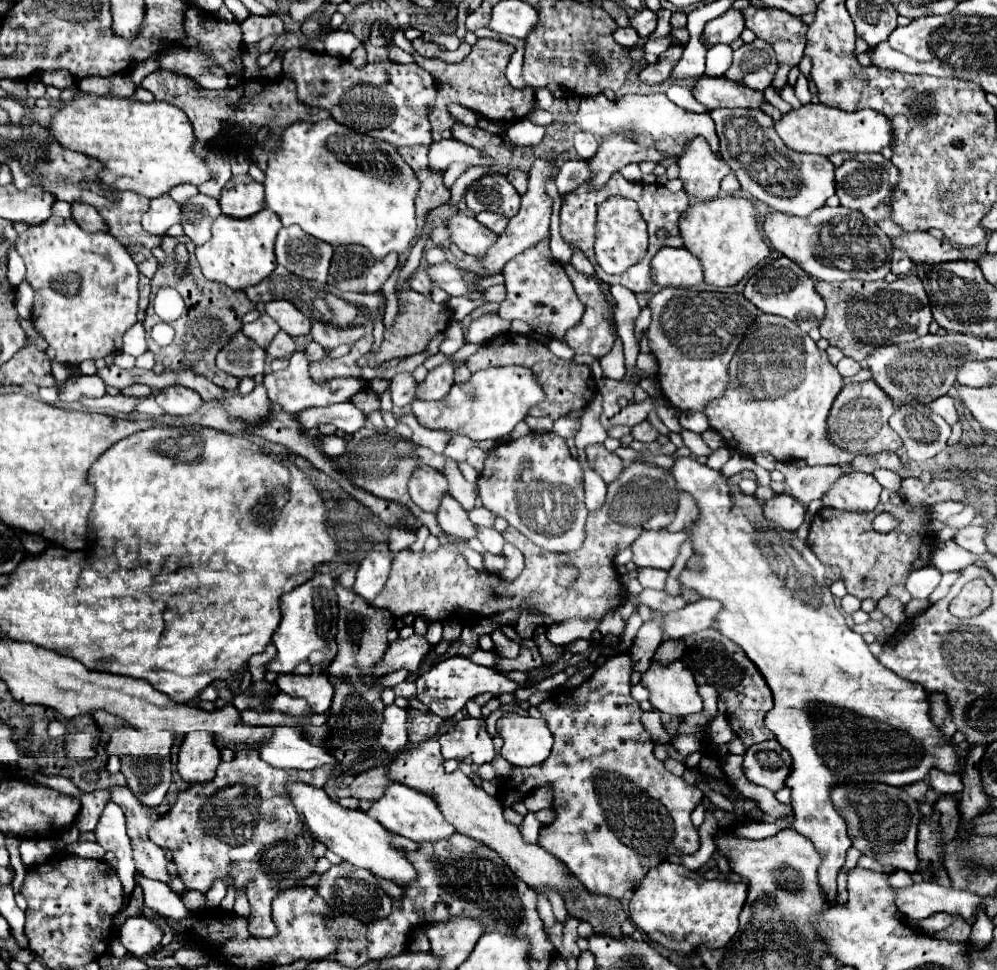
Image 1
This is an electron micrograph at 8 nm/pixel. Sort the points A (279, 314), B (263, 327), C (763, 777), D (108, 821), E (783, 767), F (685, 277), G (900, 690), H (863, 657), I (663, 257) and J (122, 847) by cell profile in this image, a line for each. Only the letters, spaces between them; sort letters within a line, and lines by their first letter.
A
B
C E
D J
F I
G H

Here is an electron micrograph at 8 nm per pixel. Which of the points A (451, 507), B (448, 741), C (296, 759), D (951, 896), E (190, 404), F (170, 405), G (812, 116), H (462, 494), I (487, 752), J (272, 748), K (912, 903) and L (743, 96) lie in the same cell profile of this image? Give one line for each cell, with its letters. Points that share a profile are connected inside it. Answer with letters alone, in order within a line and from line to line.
A
B I
C J
D K
E F
G
H
L

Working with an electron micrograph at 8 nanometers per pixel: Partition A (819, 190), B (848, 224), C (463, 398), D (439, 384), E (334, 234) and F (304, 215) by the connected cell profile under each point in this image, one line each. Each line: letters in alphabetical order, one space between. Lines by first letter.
A
B
C
D
E F

